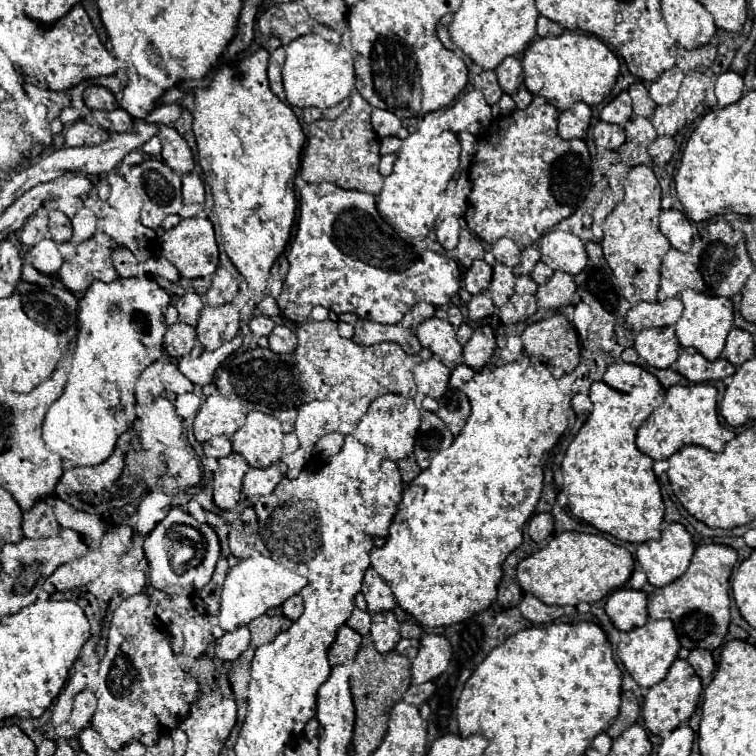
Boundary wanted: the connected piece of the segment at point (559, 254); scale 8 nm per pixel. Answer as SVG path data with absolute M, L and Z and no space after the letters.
M551 229L539 239L541 259L551 269L561 269L565 273L579 273L587 263L587 251L581 237L571 231Z

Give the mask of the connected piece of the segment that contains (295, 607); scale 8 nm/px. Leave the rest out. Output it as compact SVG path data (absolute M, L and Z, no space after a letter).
M295 593L295 595L291 595L281 607L283 607L283 615L285 615L285 617L297 619L297 617L303 613L303 599L301 599L299 593Z

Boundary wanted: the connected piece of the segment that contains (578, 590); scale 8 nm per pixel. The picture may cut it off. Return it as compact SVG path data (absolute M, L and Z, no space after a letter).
M565 531L553 537L549 545L517 565L519 589L537 597L545 605L575 605L579 601L599 601L607 591L621 587L631 577L633 559L625 547L619 547L599 535Z

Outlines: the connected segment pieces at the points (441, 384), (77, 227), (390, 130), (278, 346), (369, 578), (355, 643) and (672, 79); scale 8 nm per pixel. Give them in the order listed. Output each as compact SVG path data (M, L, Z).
M431 355L429 359L423 359L413 369L413 373L415 373L417 389L425 395L431 395L431 397L439 397L445 391L447 379L451 375L449 367L443 365L435 355Z
M81 207L77 215L73 217L73 239L71 241L77 243L83 239L89 239L95 235L95 229L97 229L95 213L89 207Z
M373 109L371 123L373 123L373 129L375 129L375 133L379 137L391 137L401 127L399 117L395 113L391 113L391 111L385 111L385 109Z
M275 323L271 335L269 335L269 345L273 351L277 353L285 353L285 351L291 351L295 345L297 345L297 337L295 337L295 331L291 331L287 325L283 323Z
M367 567L367 571L365 571L363 583L361 583L361 595L365 597L369 611L391 609L393 601L395 601L391 585L373 567Z
M341 625L337 629L337 633L335 633L329 649L327 649L327 661L329 661L329 665L353 661L353 657L357 653L357 647L359 647L359 635L353 629Z
M673 65L671 69L667 69L665 73L661 73L661 77L657 81L651 81L649 83L649 93L653 97L653 101L657 105L665 105L665 103L673 103L677 93L679 93L679 87L681 87L681 81L683 81L683 71Z

